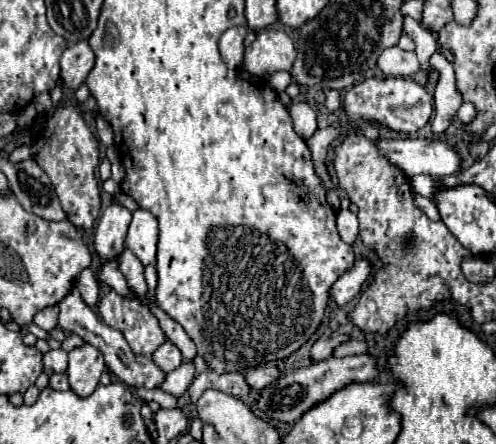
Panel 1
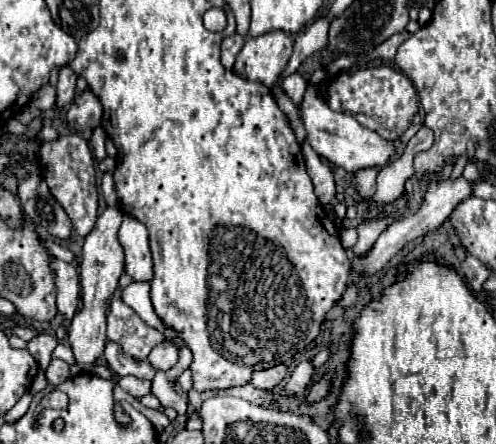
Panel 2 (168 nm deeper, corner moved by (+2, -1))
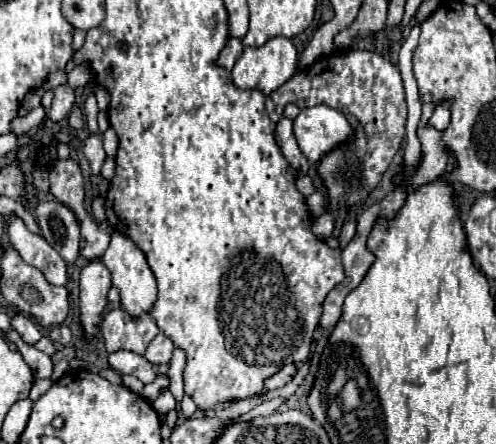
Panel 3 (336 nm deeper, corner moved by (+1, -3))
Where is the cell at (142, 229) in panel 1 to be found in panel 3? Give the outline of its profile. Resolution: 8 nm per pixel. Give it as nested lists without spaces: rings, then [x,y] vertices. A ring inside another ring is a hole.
[[[113,233],[111,243],[109,243],[105,255],[101,257],[101,261],[111,271],[113,285],[121,293],[121,307],[131,317],[139,317],[141,313],[149,313],[157,301],[157,285],[155,285],[155,275],[151,273],[145,255],[135,247],[135,243],[127,235]]]

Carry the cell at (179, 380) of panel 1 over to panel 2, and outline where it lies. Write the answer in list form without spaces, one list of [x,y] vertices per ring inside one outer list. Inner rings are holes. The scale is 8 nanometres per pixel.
[[[128,375],[119,379],[120,387],[135,399],[139,399],[147,394],[151,394],[151,382],[142,382],[146,380],[137,379]]]

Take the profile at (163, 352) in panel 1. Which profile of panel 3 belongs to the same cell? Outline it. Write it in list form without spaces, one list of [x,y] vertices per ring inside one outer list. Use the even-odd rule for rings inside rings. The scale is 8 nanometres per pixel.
[[[159,333],[159,335],[149,343],[149,347],[147,347],[147,351],[145,351],[143,357],[157,367],[157,365],[169,363],[171,353],[173,353],[173,341],[171,341],[169,337],[165,337],[163,333]]]

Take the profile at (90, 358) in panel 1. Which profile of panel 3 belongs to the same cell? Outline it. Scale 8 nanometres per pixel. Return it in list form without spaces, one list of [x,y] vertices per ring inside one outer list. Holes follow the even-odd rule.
[[[89,261],[81,271],[81,327],[95,341],[101,313],[107,305],[107,291],[111,289],[111,273],[99,261]]]

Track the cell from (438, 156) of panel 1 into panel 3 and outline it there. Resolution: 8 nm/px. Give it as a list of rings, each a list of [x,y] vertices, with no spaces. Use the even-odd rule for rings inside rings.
[[[327,105],[305,107],[293,119],[293,133],[301,153],[309,161],[319,161],[327,151],[347,141],[353,129],[343,113]]]

